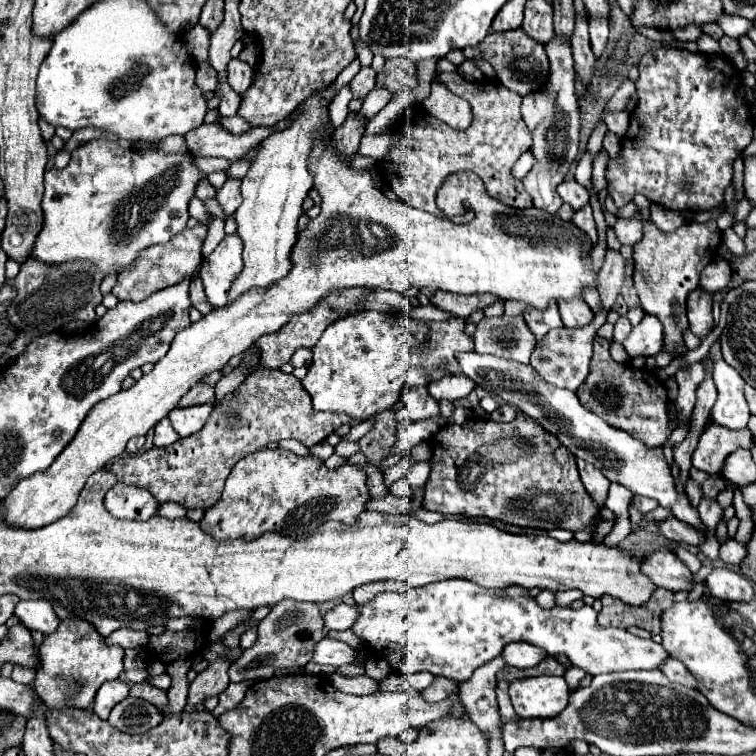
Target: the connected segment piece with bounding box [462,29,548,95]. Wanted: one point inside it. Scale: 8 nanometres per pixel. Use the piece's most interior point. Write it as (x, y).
(521, 65)

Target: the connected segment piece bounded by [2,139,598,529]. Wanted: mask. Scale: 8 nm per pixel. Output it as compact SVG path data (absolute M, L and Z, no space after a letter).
M328 139L326 147L320 141L316 141L310 155L310 171L314 173L314 187L322 195L322 205L320 205L322 211L316 219L310 219L302 231L298 231L296 245L292 247L290 253L290 261L292 261L290 273L268 287L254 287L246 291L234 303L210 311L200 321L180 331L174 337L170 351L154 365L150 373L142 375L130 389L120 391L108 397L106 401L96 403L92 411L86 415L74 439L58 455L58 461L54 461L50 469L46 469L44 473L36 473L34 477L22 479L12 489L12 493L4 499L2 517L6 519L6 523L24 529L38 529L64 517L76 505L76 499L84 489L86 479L92 473L104 469L114 457L124 453L124 447L132 437L146 435L152 427L160 423L160 419L168 417L168 413L178 407L178 401L184 397L184 393L188 393L196 383L200 383L212 371L222 371L224 365L234 355L244 353L246 347L254 345L262 335L280 331L294 315L308 313L334 291L362 287L362 289L390 289L390 291L406 293L410 287L418 287L418 289L430 287L430 289L442 289L458 295L492 293L498 295L500 299L518 299L536 309L546 309L550 301L574 299L574 295L582 297L584 287L596 287L598 275L592 269L592 261L586 267L580 259L580 247L584 239L582 229L578 229L570 221L558 219L556 215L546 215L536 207L512 209L498 203L490 195L486 195L482 179L478 179L478 175L470 171L450 173L444 179L442 187L438 189L438 199L468 201L472 205L476 215L470 223L464 225L456 225L448 219L436 219L434 215L414 209L404 201L390 201L374 185L374 179L380 179L380 173L376 171L374 175L372 171L356 171L344 165L344 159L338 157L332 139Z

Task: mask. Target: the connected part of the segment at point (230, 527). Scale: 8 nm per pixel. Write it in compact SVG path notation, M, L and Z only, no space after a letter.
M280 447L262 449L252 455L246 455L232 467L232 473L226 479L220 501L204 513L204 519L200 521L200 525L208 535L214 535L214 539L234 539L234 537L252 539L268 531L296 537L296 535L306 535L308 531L316 529L318 525L330 519L342 521L344 525L354 523L358 513L366 509L368 497L370 493L366 485L366 473L356 465L344 465L330 471L324 465L324 461L318 461L318 457L298 457Z

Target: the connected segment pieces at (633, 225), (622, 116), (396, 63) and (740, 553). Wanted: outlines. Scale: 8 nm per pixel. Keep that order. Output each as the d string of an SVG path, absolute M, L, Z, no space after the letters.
M640 213L636 215L636 221L634 219L622 219L614 225L614 233L618 237L618 241L622 245L634 245L638 243L638 239L642 239L642 217Z
M622 109L622 111L604 111L604 123L618 137L622 137L626 133L628 121L630 121L630 113L626 109Z
M408 57L386 59L382 73L376 77L376 85L388 89L392 95L414 91L418 87L418 67Z
M734 539L728 540L720 547L720 558L727 564L740 565L746 555L746 546Z

